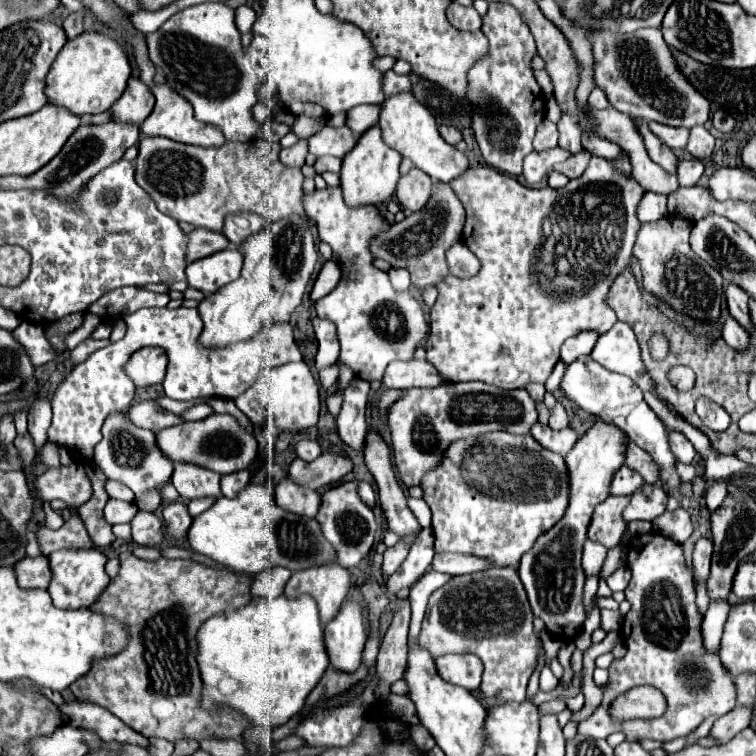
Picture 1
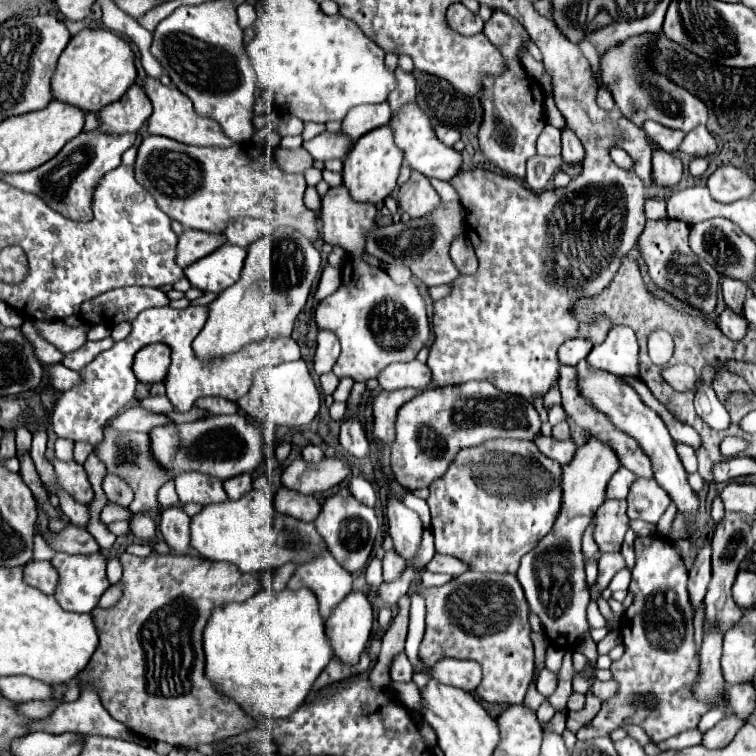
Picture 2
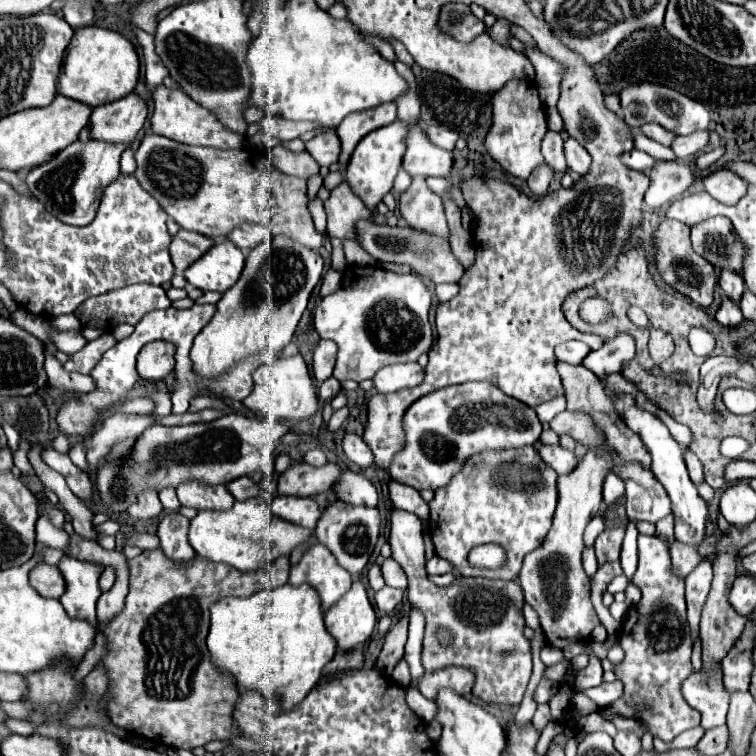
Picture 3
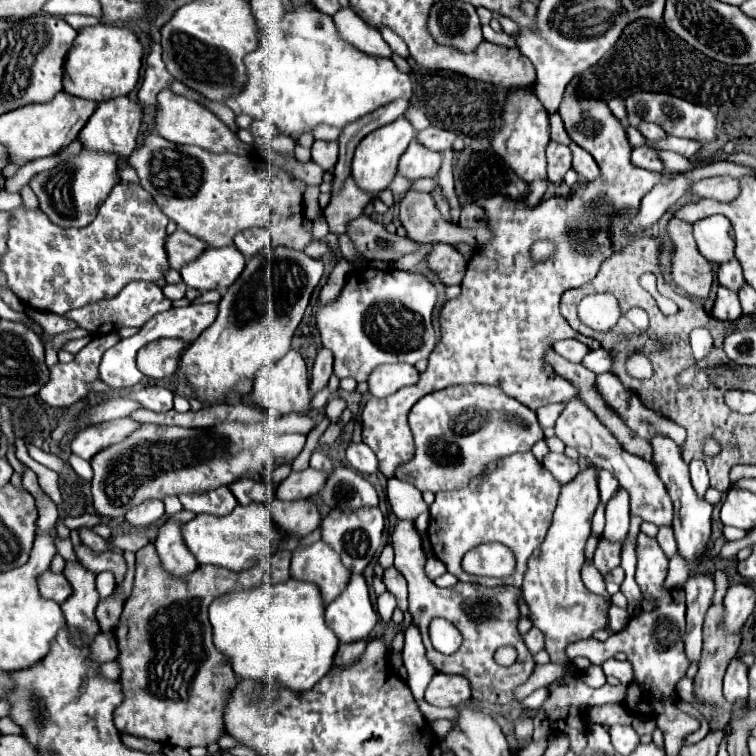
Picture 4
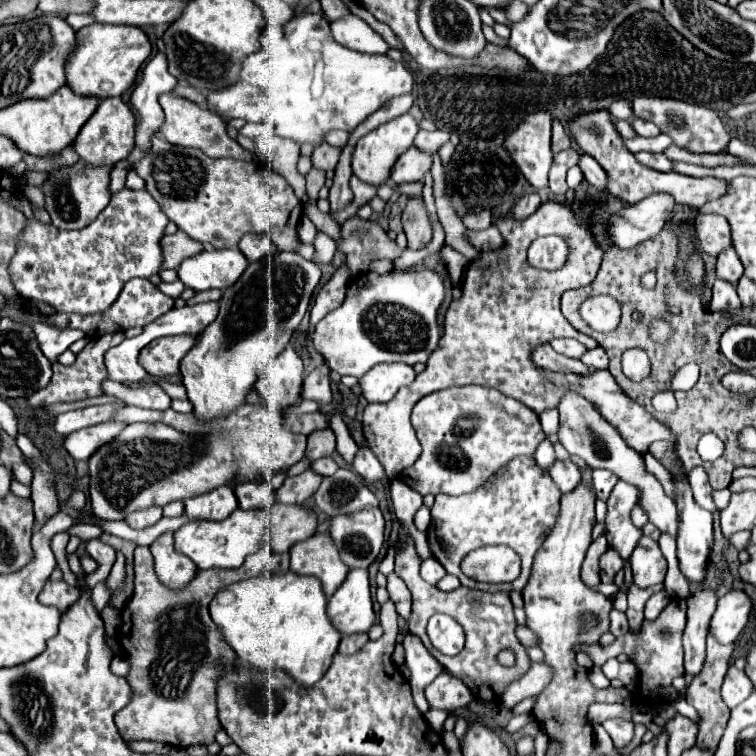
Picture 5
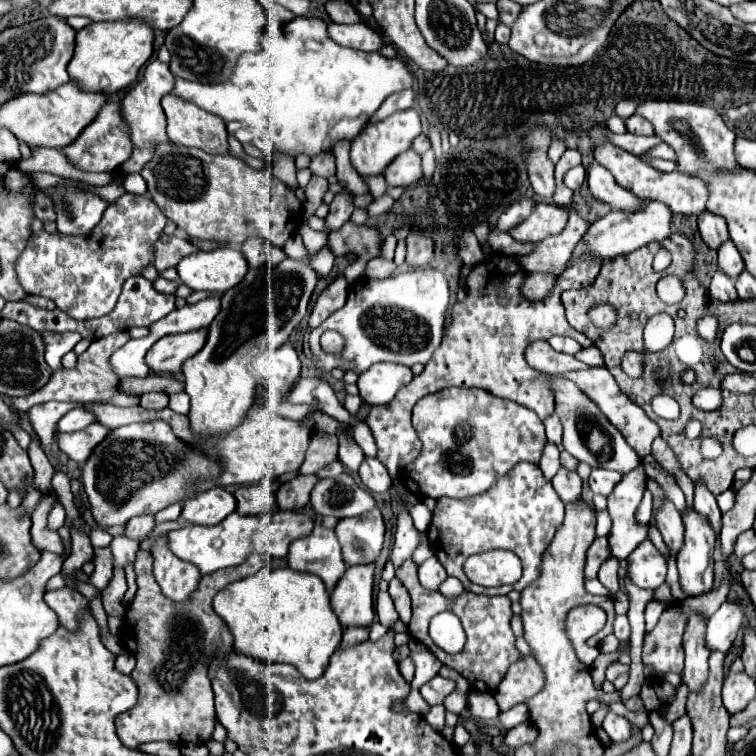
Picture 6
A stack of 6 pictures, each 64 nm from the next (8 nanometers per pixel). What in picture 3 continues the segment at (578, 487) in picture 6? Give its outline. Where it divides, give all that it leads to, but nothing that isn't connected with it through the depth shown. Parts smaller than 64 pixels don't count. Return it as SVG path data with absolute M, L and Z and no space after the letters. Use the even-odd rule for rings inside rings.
M542 444L540 446L540 456L558 472L558 474L566 474L570 472L576 464L578 464L578 458L572 450L564 448L564 446L548 446L548 444Z

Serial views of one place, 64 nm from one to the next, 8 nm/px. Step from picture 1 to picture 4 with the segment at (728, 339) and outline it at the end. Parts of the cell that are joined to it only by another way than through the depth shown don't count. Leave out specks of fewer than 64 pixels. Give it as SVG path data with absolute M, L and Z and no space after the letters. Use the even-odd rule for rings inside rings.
M720 286L712 316L716 316L718 320L738 320L742 316L742 308L740 308L740 302L738 302L738 294Z

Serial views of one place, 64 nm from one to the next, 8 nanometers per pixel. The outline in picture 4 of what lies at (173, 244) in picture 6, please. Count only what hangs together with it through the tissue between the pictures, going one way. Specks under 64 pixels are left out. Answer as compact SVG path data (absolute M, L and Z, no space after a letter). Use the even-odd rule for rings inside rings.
M176 230L172 236L168 236L168 242L166 242L168 262L170 262L170 268L174 270L180 270L184 264L196 260L204 250L206 250L206 244L184 230Z

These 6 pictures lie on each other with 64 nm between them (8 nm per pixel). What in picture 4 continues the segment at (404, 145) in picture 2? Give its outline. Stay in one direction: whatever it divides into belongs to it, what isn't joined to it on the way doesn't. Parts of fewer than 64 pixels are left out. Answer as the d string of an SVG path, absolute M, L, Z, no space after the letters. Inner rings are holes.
M412 140L408 150L402 154L398 164L398 174L418 180L426 176L436 176L442 166L442 154L424 148L418 140Z

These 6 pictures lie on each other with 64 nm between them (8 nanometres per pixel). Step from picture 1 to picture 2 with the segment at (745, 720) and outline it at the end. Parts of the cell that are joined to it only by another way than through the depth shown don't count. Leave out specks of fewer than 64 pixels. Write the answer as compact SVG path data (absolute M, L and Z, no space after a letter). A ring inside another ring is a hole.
M726 716L722 718L714 728L710 728L704 734L702 744L706 748L724 748L732 742L732 738L736 736L736 732L744 726L744 720L740 720L738 716Z

